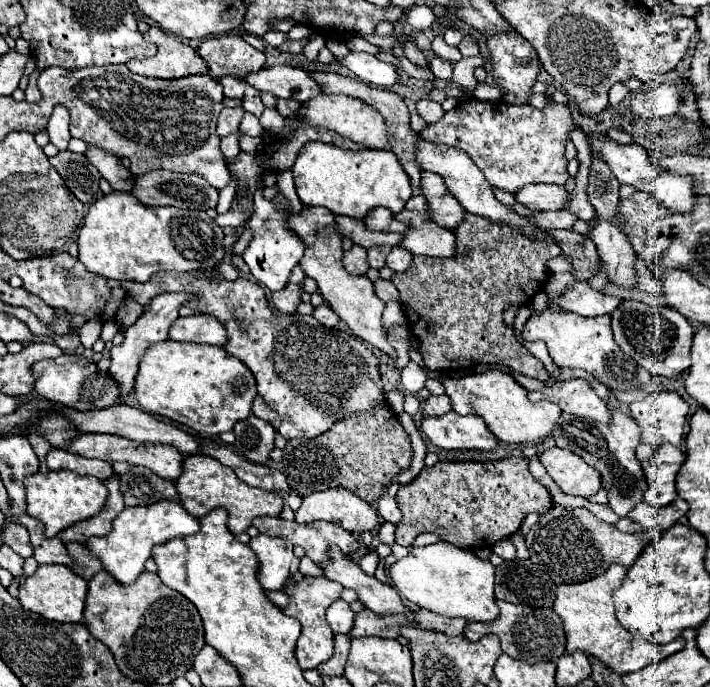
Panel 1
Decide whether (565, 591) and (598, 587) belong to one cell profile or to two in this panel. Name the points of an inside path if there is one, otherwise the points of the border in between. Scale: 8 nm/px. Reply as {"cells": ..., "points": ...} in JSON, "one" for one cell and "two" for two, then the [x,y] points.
{"cells":"one","points":[[581,590]]}

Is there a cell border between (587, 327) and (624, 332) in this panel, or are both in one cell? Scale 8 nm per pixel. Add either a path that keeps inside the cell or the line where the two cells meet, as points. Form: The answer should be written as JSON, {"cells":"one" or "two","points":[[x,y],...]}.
{"cells":"two","points":[[610,315],[615,342],[625,354],[633,358],[634,363],[643,368]]}

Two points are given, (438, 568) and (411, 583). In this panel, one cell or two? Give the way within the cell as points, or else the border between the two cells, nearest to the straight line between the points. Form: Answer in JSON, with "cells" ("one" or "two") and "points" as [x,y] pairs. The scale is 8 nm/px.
{"cells":"one","points":[[428,581]]}

